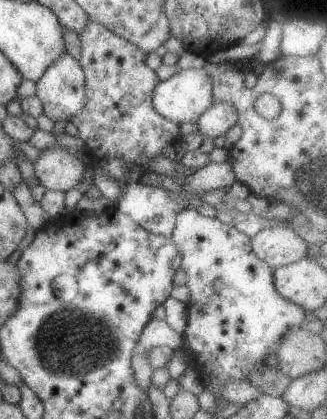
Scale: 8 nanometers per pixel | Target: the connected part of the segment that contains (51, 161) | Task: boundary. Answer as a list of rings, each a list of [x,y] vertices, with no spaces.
[[[61,148],[41,151],[33,164],[34,175],[47,190],[69,191],[83,179],[85,166]]]

